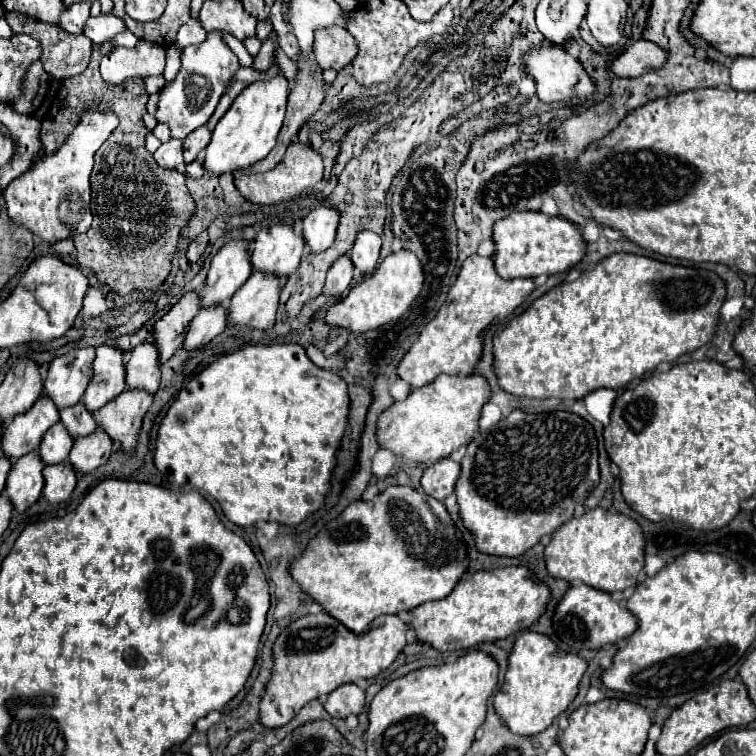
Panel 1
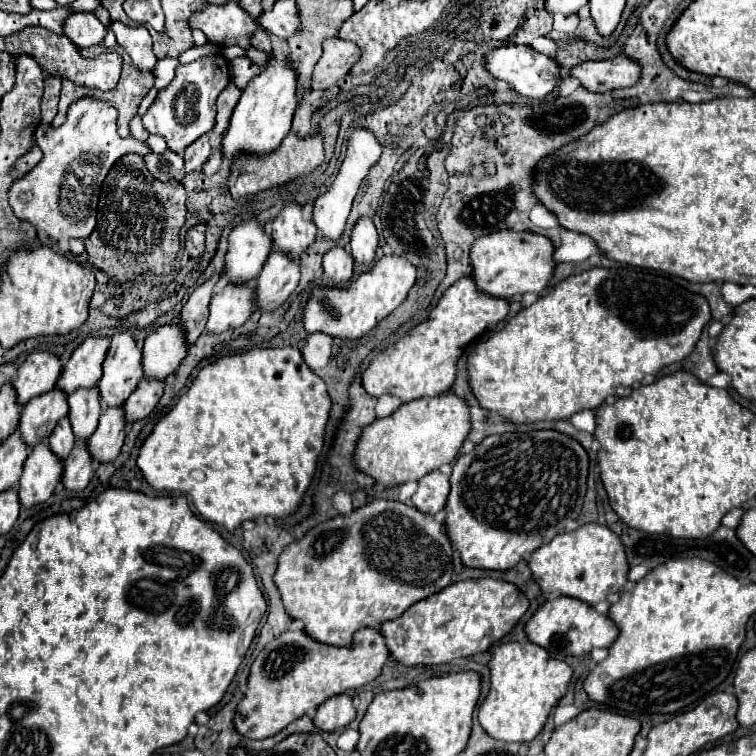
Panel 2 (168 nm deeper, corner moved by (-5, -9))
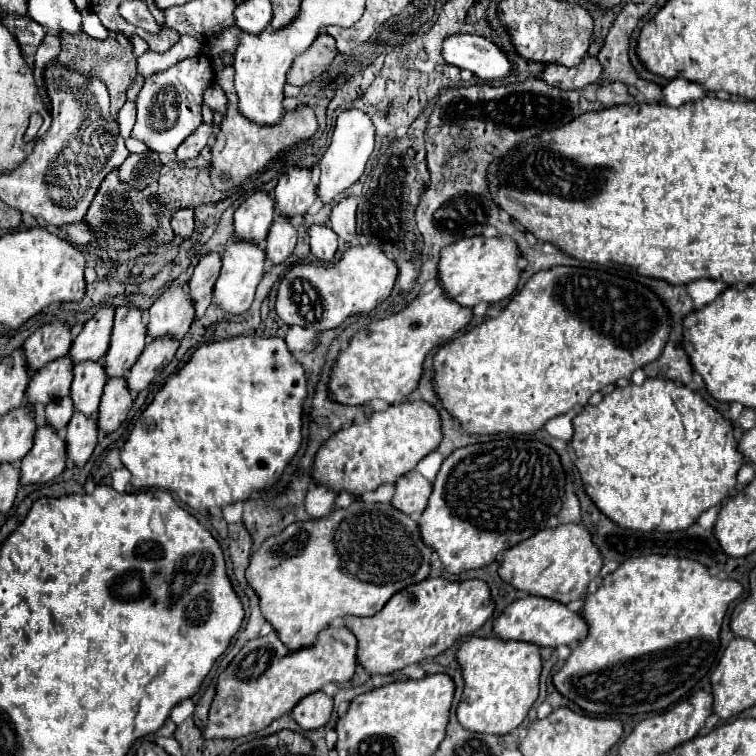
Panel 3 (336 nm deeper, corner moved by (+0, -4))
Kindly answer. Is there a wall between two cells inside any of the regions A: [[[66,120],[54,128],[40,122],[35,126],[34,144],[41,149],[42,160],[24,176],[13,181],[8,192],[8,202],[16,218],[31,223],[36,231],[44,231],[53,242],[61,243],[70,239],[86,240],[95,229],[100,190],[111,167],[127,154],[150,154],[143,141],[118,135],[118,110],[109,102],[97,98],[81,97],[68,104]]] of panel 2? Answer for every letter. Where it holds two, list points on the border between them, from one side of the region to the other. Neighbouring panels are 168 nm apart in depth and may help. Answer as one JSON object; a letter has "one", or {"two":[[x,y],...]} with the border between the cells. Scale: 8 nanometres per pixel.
{"A":"one"}

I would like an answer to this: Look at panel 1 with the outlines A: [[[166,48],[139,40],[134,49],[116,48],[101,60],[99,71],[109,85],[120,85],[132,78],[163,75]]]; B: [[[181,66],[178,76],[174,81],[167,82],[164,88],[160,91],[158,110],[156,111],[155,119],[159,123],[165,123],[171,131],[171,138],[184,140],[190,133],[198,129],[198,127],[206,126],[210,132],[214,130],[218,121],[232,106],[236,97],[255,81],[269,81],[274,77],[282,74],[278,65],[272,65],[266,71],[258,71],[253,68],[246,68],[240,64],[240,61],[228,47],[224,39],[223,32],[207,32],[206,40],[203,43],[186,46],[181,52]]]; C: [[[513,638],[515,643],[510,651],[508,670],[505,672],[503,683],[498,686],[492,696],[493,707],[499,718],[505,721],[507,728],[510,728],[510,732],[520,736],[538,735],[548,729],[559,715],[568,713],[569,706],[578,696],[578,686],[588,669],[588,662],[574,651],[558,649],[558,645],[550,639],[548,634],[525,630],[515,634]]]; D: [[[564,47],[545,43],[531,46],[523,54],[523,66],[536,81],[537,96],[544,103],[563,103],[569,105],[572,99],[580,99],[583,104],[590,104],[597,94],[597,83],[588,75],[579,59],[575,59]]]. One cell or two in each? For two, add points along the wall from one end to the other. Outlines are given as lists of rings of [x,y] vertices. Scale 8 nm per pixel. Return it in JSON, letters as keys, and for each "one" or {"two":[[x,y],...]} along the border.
{"A":"one","B":{"two":[[242,67],[229,80],[227,87],[205,123],[206,125]]},"C":"one","D":"one"}

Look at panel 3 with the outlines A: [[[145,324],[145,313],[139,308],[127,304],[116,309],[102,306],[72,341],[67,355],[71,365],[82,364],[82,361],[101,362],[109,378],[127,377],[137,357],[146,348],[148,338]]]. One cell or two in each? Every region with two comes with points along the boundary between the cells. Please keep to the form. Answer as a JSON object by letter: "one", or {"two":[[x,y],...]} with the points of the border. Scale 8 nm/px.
{"A":{"two":[[115,309],[112,317],[109,345],[101,361]]}}

